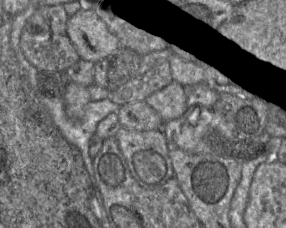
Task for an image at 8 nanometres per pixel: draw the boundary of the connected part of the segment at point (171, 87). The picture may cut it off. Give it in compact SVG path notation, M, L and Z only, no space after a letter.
M175 78L145 100L164 121L182 116L190 107L187 87Z

